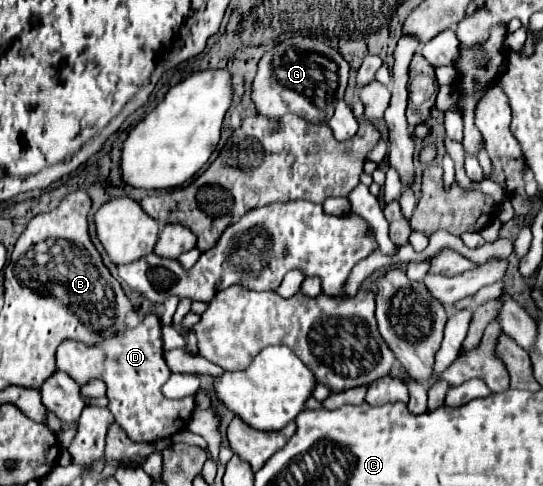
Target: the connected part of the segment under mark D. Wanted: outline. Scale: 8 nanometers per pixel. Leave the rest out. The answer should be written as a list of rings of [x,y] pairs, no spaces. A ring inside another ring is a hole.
[[[148,314],[136,328],[116,332],[114,338],[96,344],[94,348],[66,340],[58,346],[58,370],[70,374],[78,384],[86,384],[92,378],[102,378],[108,386],[108,408],[114,412],[118,426],[134,442],[156,442],[174,436],[184,430],[192,418],[194,398],[168,400],[160,388],[170,378],[170,368],[162,358],[160,320]]]

